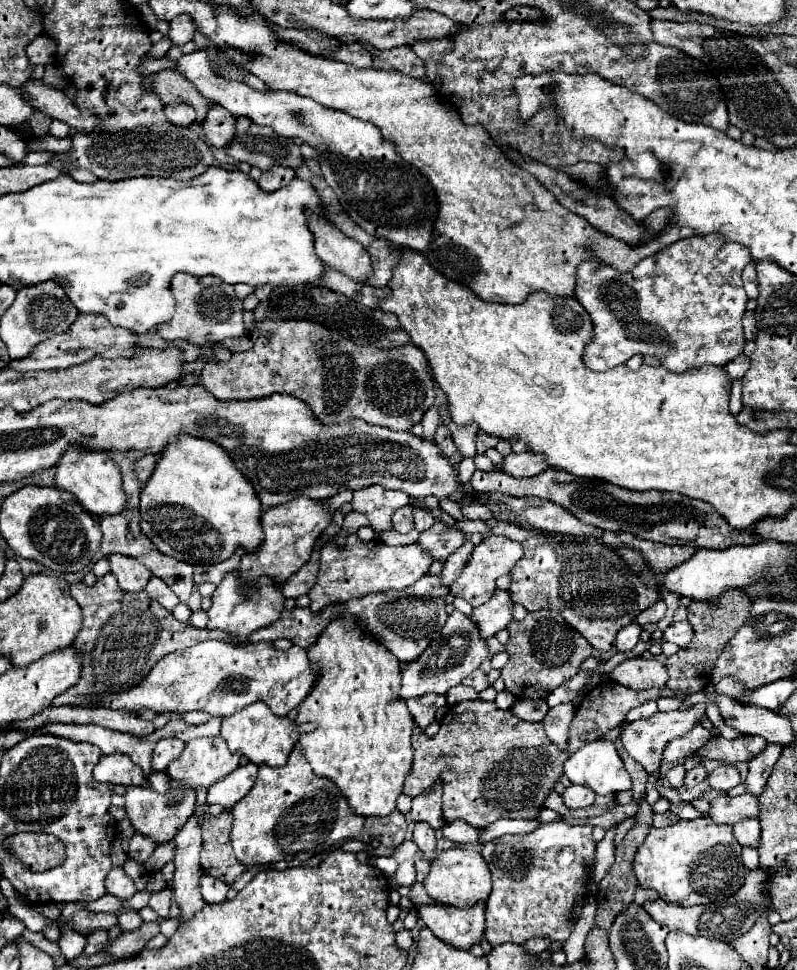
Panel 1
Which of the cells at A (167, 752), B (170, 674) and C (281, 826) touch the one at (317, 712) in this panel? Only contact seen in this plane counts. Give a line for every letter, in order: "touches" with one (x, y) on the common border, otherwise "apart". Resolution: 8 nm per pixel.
A: apart
B: touches (313, 673)
C: touches (332, 780)

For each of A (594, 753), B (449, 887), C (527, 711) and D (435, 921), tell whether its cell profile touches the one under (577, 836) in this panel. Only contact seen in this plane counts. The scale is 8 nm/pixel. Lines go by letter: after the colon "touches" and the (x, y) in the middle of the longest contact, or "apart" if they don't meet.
A: apart
B: touches (489, 871)
C: apart
D: touches (485, 918)

